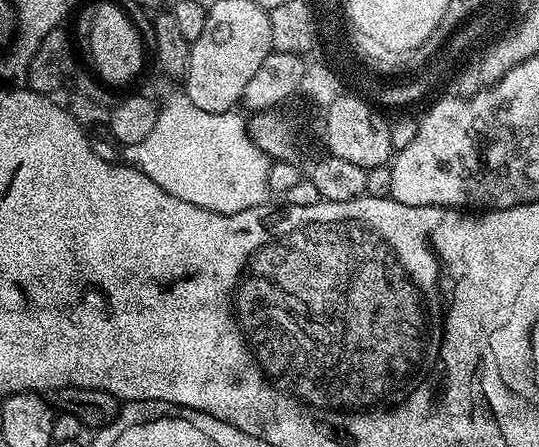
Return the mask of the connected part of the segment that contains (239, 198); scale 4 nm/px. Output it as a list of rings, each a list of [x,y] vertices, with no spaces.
[[[183,91],[180,92],[172,92],[168,97],[163,101],[162,99],[159,101],[158,107],[160,109],[160,113],[158,114],[158,122],[154,122],[154,130],[150,130],[150,134],[146,138],[142,138],[142,142],[138,142],[137,144],[127,145],[123,149],[124,156],[123,159],[127,161],[127,163],[131,164],[133,168],[137,168],[142,174],[146,174],[146,178],[151,178],[153,182],[158,182],[158,186],[162,186],[162,190],[166,190],[166,194],[174,194],[174,198],[182,198],[182,202],[190,202],[194,206],[198,206],[199,208],[205,208],[206,210],[210,210],[211,212],[237,212],[238,210],[250,210],[251,208],[261,207],[265,202],[264,199],[269,199],[270,193],[268,191],[268,166],[269,166],[269,158],[262,150],[258,150],[258,146],[254,146],[254,142],[248,137],[248,125],[246,123],[245,117],[242,115],[239,116],[239,111],[233,110],[230,112],[211,112],[210,110],[198,110],[198,106],[194,106],[194,102],[190,102],[190,98]]]

